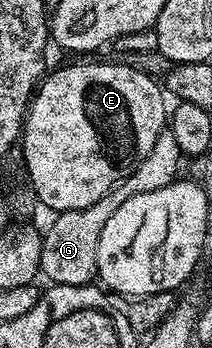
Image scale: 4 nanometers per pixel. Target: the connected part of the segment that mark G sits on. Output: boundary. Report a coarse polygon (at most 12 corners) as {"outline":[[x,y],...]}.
{"outline":[[170,129],[96,204],[63,210],[42,234],[40,274],[59,286],[98,277],[104,223],[124,200],[179,181]]}

